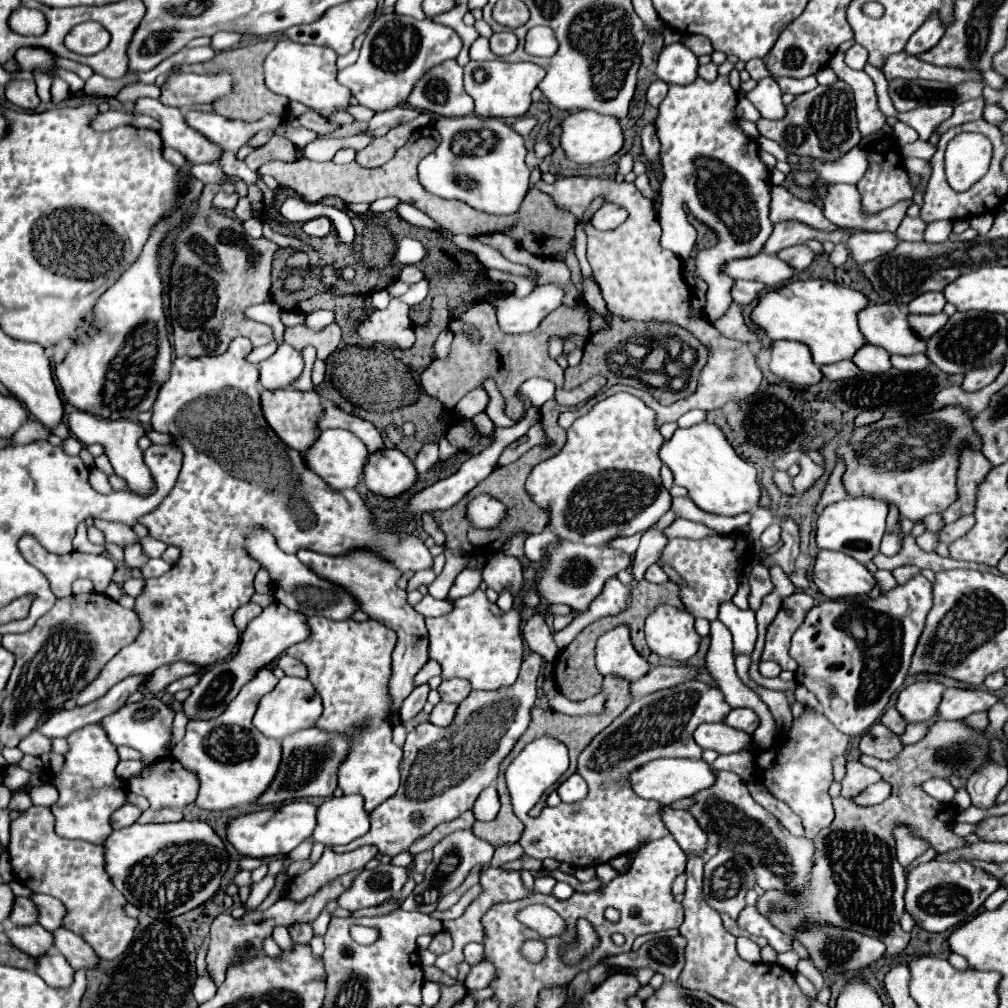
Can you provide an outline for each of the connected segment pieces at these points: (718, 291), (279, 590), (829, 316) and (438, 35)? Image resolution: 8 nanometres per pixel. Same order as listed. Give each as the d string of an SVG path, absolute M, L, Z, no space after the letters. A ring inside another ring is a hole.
M718 76L714 82L706 82L702 78L696 78L688 86L678 86L670 84L668 96L658 108L656 116L656 128L658 128L658 138L662 142L662 166L664 166L664 182L660 188L660 216L662 216L662 228L670 226L670 216L672 208L676 204L686 204L688 210L708 224L712 230L716 230L720 244L716 248L710 248L706 252L700 252L696 258L696 276L706 280L708 292L706 292L706 308L704 316L712 322L728 310L732 304L730 290L734 286L734 280L724 274L722 266L730 260L736 258L750 258L762 252L764 242L768 240L772 232L772 222L768 218L768 206L770 206L770 196L768 196L768 168L760 162L758 156L758 144L756 140L744 136L736 126L734 126L734 106L736 106L736 92L728 84L728 76Z
M264 526L250 528L246 536L246 552L260 564L260 568L268 570L274 598L286 608L306 616L326 616L330 620L346 620L352 616L354 610L358 610L358 606L352 602L352 598L348 598L348 594L344 594L344 590L332 586L330 582L324 582L322 578L316 578L316 574L312 574L312 570L308 570L308 566L304 566L296 556L282 552L276 544L276 538L268 532L268 528Z
M796 280L778 290L770 290L760 298L752 312L752 320L772 340L796 340L810 348L818 366L836 364L848 360L866 344L858 328L858 312L862 312L870 300L852 288L844 288L830 280Z
M400 14L378 16L366 32L360 58L338 72L338 82L346 86L360 106L372 108L376 112L404 104L404 98L412 92L416 78L430 70L432 66L456 58L462 50L460 36L448 28L432 22L430 18L414 20Z

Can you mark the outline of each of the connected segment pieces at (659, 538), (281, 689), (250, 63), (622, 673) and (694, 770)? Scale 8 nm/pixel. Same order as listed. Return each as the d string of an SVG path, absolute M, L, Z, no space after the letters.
M668 510L656 524L652 524L640 538L640 546L634 554L634 560L632 560L632 576L634 576L634 582L642 580L644 578L644 572L650 564L656 564L668 538L664 536L664 528L668 528L672 522L676 520L676 514L674 510Z
M284 676L278 682L278 686L260 700L258 710L254 714L254 726L264 736L274 738L274 740L282 740L284 736L290 736L290 734L294 734L298 730L312 728L316 724L316 720L320 718L320 714L322 714L322 700L316 694L316 690L310 684L310 680Z
M266 38L260 40L256 44L244 46L244 48L236 48L236 50L224 50L218 52L214 60L204 62L204 64L186 64L182 68L182 72L196 72L196 74L218 74L218 72L228 72L232 74L232 92L224 98L218 98L216 102L212 102L212 108L216 114L228 116L228 118L242 118L242 120L256 120L262 118L268 112L286 112L288 108L288 100L284 96L272 94L266 86L264 86L264 72L262 72L262 62L268 56L268 52L272 50L272 46L276 46L274 38Z
M618 626L596 642L596 666L602 676L616 676L634 682L650 672L648 662L636 654L626 626Z
M660 758L660 760L652 760L652 762L644 764L640 770L634 770L630 774L630 782L632 782L632 788L636 790L636 794L640 794L642 798L654 798L662 806L668 806L676 798L694 796L696 792L710 788L716 782L716 774L704 760L692 760L692 758L662 760Z

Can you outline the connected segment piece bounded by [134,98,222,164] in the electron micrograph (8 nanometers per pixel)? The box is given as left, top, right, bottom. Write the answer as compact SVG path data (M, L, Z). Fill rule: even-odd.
M140 98L134 106L134 112L156 118L164 128L164 146L170 146L182 152L190 164L220 160L222 148L210 142L208 138L204 138L198 130L190 128L180 108L164 106L160 100L154 100L154 98Z

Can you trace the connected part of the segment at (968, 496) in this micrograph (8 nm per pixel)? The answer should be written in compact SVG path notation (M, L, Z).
M964 448L960 452L960 468L958 468L958 500L950 506L942 516L946 522L958 520L964 514L974 512L976 502L976 486L984 480L984 476L990 472L992 464L984 458L982 452Z

